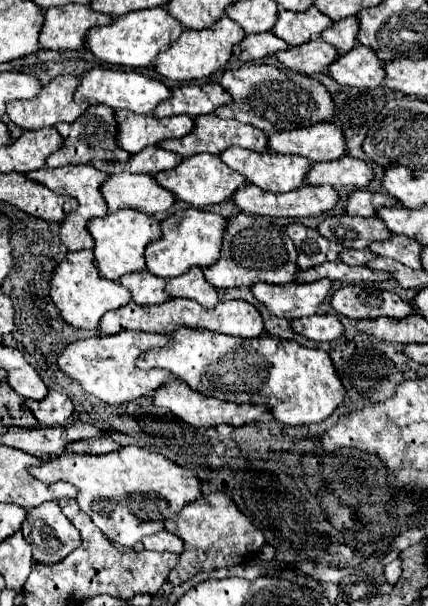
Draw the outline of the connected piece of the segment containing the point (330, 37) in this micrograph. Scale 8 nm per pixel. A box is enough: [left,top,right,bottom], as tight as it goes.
[320,16,358,54]

